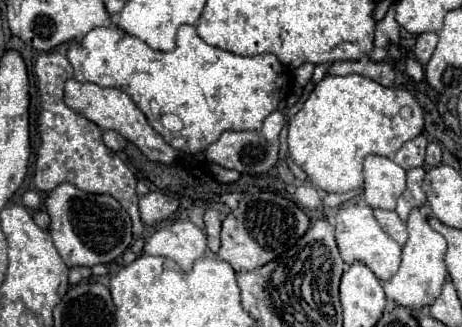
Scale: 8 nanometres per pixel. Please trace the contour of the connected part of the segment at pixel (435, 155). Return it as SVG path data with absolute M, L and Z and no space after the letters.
M437 143L427 145L427 161L425 163L429 163L429 167L435 167L441 163L441 147Z

